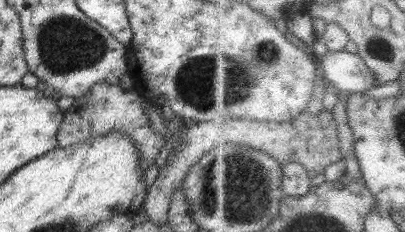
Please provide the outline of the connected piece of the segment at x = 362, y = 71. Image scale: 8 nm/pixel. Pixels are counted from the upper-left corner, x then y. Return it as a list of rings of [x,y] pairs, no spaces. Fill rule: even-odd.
[[[329,51],[320,62],[322,74],[340,94],[349,96],[380,86],[374,71],[360,53]]]

